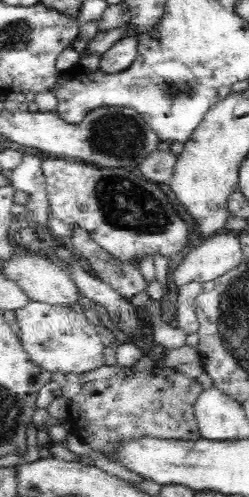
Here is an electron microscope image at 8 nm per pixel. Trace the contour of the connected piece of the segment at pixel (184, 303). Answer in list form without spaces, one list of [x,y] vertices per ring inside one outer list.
[[[190,282],[184,286],[178,286],[176,299],[176,325],[178,332],[187,334],[197,333],[199,323],[196,314],[196,298],[202,293],[203,283]]]

